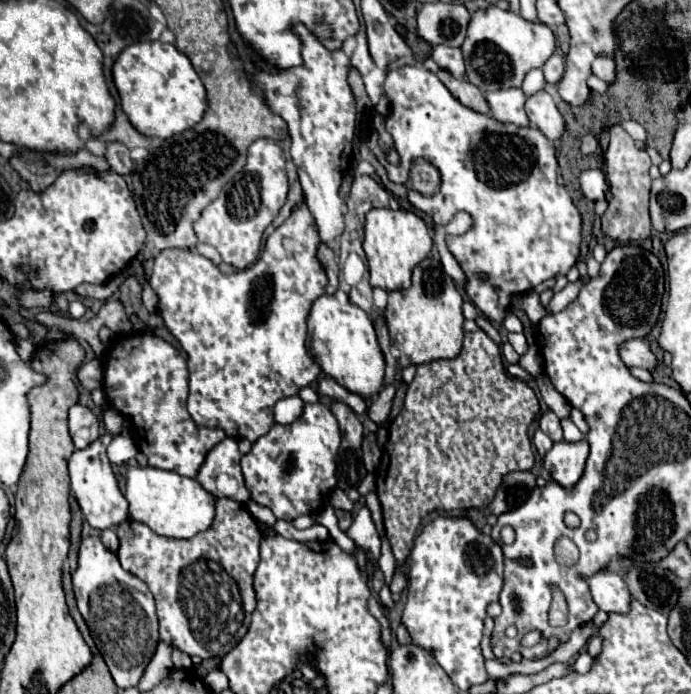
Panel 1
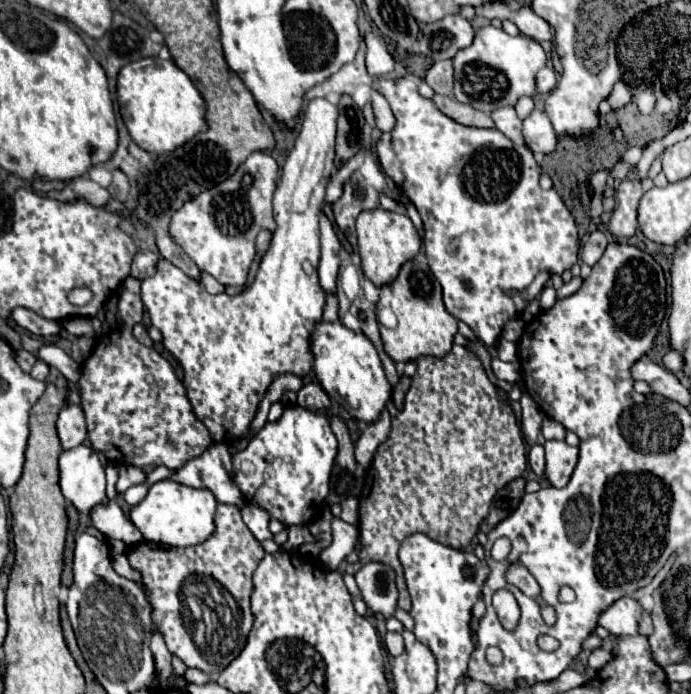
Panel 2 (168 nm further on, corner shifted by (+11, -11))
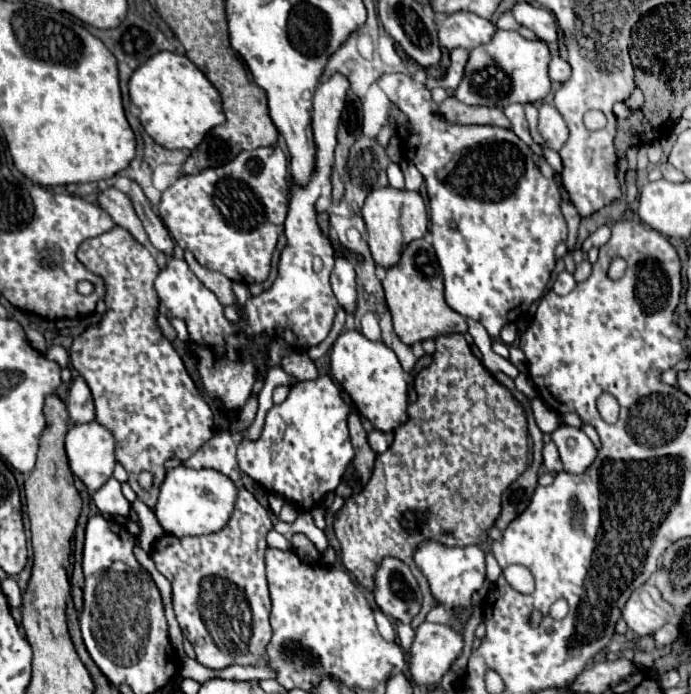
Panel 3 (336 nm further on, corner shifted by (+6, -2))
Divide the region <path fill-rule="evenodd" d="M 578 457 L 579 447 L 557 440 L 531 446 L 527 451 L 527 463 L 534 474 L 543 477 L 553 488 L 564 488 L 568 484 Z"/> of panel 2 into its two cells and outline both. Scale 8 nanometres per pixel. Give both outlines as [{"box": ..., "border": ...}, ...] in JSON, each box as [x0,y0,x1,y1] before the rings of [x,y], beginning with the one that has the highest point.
[{"box":[543,440,579,488],"border":[[[550,440],[543,444],[543,448],[545,448],[543,478],[553,488],[564,488],[578,463],[579,447],[569,446],[565,441]]]},{"box":[527,445,545,477],"border":[[[543,445],[530,447],[527,451],[527,463],[536,476],[543,477],[545,469],[545,448],[543,448]]]}]

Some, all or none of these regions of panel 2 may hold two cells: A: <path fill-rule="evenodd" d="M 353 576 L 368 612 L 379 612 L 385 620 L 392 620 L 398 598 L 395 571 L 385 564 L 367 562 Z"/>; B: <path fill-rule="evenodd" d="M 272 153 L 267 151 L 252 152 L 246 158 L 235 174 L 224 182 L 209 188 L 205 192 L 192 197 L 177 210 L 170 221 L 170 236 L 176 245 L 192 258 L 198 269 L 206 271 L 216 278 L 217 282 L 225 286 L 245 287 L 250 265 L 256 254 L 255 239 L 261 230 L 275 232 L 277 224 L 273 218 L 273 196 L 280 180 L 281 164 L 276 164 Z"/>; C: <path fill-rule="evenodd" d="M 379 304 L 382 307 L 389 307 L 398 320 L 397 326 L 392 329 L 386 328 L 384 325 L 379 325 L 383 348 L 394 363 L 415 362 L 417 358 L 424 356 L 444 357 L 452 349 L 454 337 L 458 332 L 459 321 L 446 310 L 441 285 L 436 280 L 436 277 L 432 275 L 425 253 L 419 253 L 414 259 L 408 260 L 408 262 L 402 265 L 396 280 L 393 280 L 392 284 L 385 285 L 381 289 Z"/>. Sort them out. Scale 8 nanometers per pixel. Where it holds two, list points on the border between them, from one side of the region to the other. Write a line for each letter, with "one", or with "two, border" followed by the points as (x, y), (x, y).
A: one
B: one
C: one

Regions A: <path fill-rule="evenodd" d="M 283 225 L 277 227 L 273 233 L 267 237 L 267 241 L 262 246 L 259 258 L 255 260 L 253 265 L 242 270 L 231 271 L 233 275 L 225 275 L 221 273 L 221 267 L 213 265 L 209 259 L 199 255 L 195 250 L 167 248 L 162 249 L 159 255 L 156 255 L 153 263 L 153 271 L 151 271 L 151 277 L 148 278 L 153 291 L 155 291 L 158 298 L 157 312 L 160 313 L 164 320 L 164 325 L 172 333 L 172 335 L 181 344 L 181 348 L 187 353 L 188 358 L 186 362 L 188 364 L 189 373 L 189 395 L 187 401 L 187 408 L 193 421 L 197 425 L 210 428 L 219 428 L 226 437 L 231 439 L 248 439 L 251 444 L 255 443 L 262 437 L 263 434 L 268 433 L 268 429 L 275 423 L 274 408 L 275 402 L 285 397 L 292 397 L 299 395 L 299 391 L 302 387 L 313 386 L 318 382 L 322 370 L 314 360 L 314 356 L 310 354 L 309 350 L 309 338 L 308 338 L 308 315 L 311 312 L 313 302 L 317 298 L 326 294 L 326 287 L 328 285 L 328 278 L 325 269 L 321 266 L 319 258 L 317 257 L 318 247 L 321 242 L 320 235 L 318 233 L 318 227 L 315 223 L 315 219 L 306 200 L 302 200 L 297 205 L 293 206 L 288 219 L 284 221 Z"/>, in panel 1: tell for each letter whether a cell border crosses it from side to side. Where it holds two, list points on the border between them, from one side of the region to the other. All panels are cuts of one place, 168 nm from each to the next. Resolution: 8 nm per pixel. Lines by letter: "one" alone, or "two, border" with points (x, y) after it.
A: one

